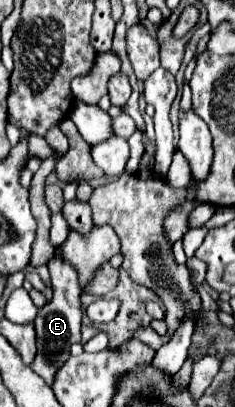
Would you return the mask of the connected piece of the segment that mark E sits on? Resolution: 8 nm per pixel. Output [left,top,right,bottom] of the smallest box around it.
[32,259,82,383]

